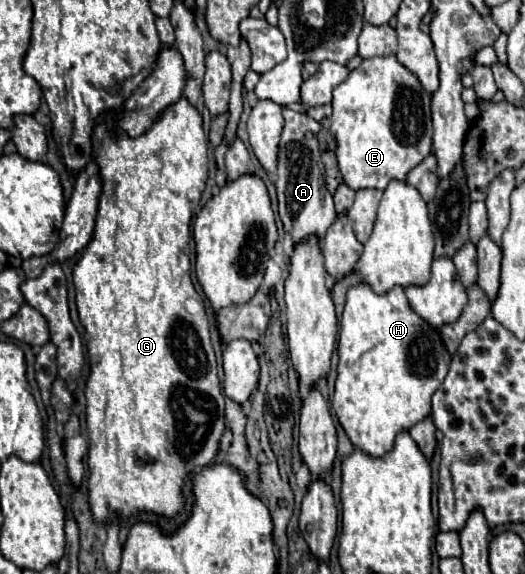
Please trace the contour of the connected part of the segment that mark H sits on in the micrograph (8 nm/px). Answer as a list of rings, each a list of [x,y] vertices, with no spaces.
[[[367,283],[347,289],[337,353],[339,365],[331,407],[351,443],[373,457],[383,457],[383,453],[391,449],[399,431],[411,429],[431,413],[431,395],[443,385],[451,361],[439,331],[411,309],[403,287],[393,287],[391,291],[377,295]]]

